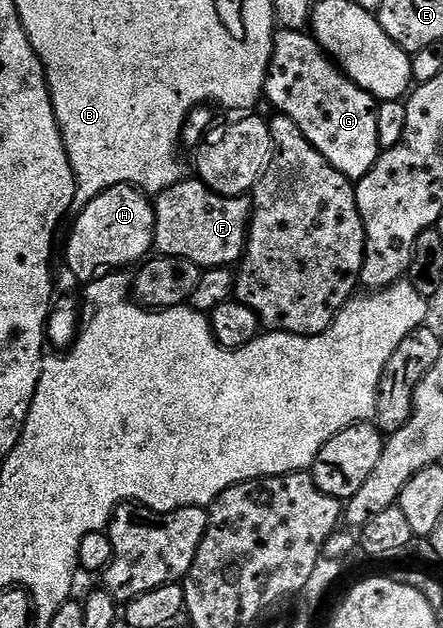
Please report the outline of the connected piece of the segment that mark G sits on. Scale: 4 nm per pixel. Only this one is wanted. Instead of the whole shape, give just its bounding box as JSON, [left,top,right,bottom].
[264,31,382,181]

